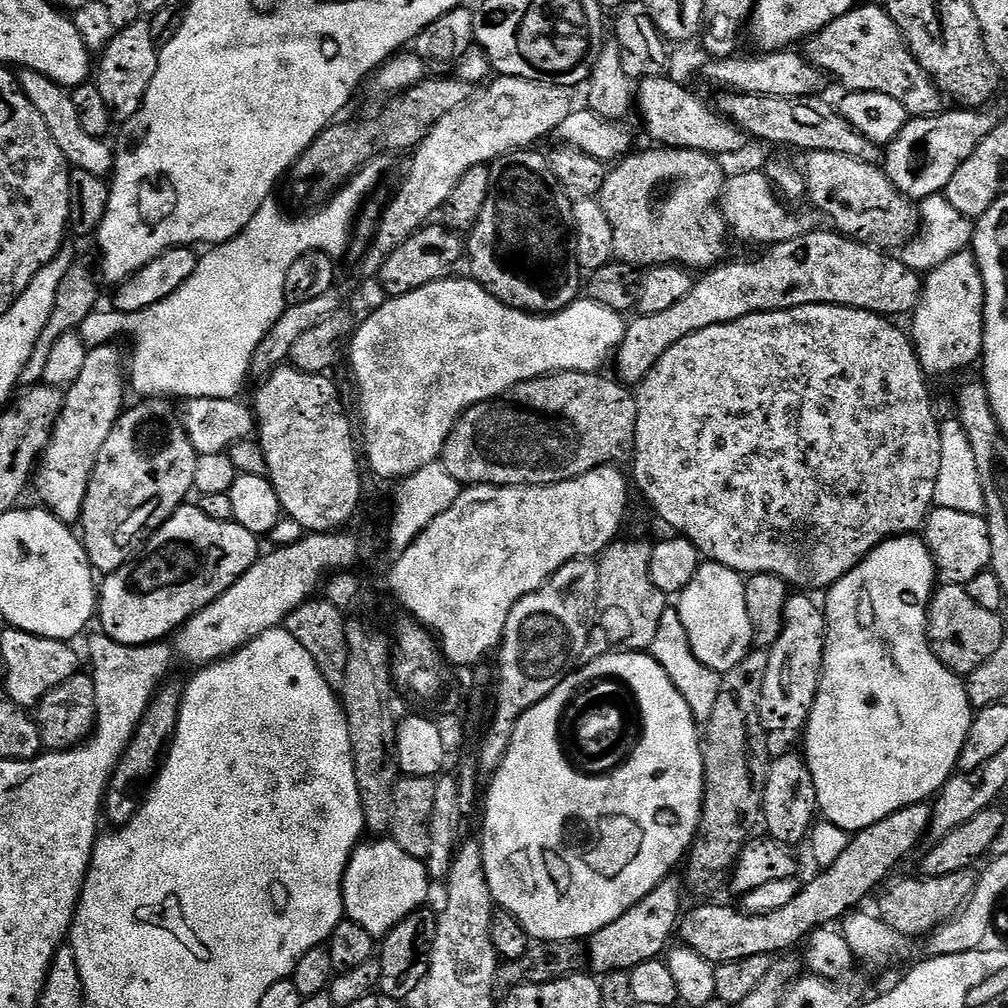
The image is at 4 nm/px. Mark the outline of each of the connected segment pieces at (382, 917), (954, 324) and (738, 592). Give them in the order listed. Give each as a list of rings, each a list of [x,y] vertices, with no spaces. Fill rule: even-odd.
[[[391,838],[363,841],[352,852],[344,872],[343,904],[345,915],[377,940],[383,939],[400,921],[423,907],[430,894],[432,879],[427,865],[404,850]]]
[[[965,250],[954,254],[946,262],[938,265],[923,277],[924,293],[920,296],[920,304],[911,313],[912,328],[910,339],[916,346],[916,356],[920,365],[929,377],[948,376],[951,372],[960,372],[972,363],[981,359],[984,350],[984,282],[976,254]]]
[[[704,562],[678,596],[678,611],[682,626],[686,626],[686,638],[690,638],[694,658],[698,658],[702,666],[721,674],[734,670],[734,666],[738,666],[754,648],[744,582],[741,573],[721,564]]]

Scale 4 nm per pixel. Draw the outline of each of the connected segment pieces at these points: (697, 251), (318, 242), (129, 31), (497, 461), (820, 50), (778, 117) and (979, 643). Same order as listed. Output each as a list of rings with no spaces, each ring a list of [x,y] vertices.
[[[652,146],[649,152],[636,150],[623,157],[609,171],[598,197],[602,210],[606,210],[606,218],[610,218],[610,230],[614,230],[615,259],[641,270],[661,264],[675,264],[689,270],[711,270],[720,264],[728,252],[724,245],[726,225],[718,211],[720,194],[726,183],[726,171],[720,164],[723,163],[707,152],[663,146]]]
[[[377,155],[376,159],[368,161],[339,192],[335,193],[323,205],[321,212],[312,212],[309,216],[287,216],[280,209],[280,204],[276,198],[269,198],[267,202],[258,210],[258,214],[254,214],[254,218],[250,218],[250,222],[242,229],[240,234],[227,240],[224,244],[218,244],[207,249],[208,253],[200,256],[198,266],[194,270],[194,274],[190,274],[190,278],[186,278],[186,282],[182,282],[182,286],[178,286],[178,290],[174,290],[174,294],[170,294],[170,298],[162,298],[162,302],[158,302],[158,306],[150,306],[141,312],[134,314],[126,314],[125,312],[117,312],[109,310],[97,310],[90,314],[90,318],[86,318],[86,322],[82,322],[82,326],[78,329],[78,334],[82,337],[85,344],[89,348],[97,348],[103,344],[111,344],[119,341],[119,336],[129,336],[132,339],[132,356],[130,352],[130,388],[137,392],[140,398],[177,398],[176,396],[184,396],[185,401],[200,398],[216,398],[216,399],[232,399],[235,400],[241,394],[244,383],[250,379],[252,371],[252,359],[258,344],[262,342],[262,338],[266,338],[266,334],[272,329],[274,324],[278,322],[278,318],[282,318],[286,307],[284,295],[286,294],[286,274],[290,274],[290,266],[294,266],[294,262],[298,262],[298,258],[307,252],[325,252],[326,255],[333,258],[340,258],[343,252],[347,253],[350,248],[350,233],[354,228],[354,221],[361,215],[362,209],[365,207],[368,195],[376,188],[376,183],[384,176],[384,171],[388,168],[387,155]]]
[[[144,18],[119,29],[110,43],[104,47],[98,60],[94,83],[98,90],[102,90],[106,106],[110,106],[113,121],[123,122],[138,114],[146,98],[146,90],[150,90],[150,82],[154,82],[159,57],[158,45],[152,39],[152,25]]]
[[[553,372],[550,376],[539,376],[533,380],[522,382],[505,392],[503,396],[497,396],[495,400],[487,400],[468,408],[458,418],[454,430],[450,432],[450,438],[446,438],[442,457],[444,468],[461,486],[492,484],[495,488],[538,488],[541,484],[557,484],[567,480],[577,480],[579,476],[595,468],[623,465],[623,460],[627,461],[636,451],[636,427],[638,426],[636,396],[633,389],[625,386],[619,379],[613,378],[611,375],[609,375],[610,377],[604,375],[600,372]]]
[[[879,3],[863,4],[852,8],[807,41],[809,62],[831,79],[833,76],[840,80],[841,89],[890,94],[890,98],[898,98],[898,102],[906,106],[912,118],[937,115],[942,108],[942,93],[914,58],[894,18],[890,18],[887,8]]]
[[[725,91],[718,103],[721,116],[744,131],[753,141],[765,140],[768,144],[789,144],[809,152],[833,152],[858,158],[867,164],[876,164],[882,152],[877,144],[866,138],[846,122],[835,103],[827,104],[823,95],[818,96],[755,96],[741,92]]]
[[[941,583],[933,592],[927,610],[928,642],[932,652],[954,673],[967,674],[978,670],[978,666],[982,666],[982,662],[986,662],[1006,638],[1003,615],[978,606],[963,584]]]

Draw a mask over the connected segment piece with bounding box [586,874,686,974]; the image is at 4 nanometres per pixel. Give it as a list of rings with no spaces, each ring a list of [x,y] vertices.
[[[676,874],[667,876],[657,888],[650,890],[642,902],[626,910],[622,918],[610,922],[610,926],[602,926],[602,930],[587,937],[586,964],[593,973],[631,972],[642,962],[650,962],[665,955],[669,947],[668,939],[674,936],[682,919],[680,903],[684,900],[686,884],[678,877]]]

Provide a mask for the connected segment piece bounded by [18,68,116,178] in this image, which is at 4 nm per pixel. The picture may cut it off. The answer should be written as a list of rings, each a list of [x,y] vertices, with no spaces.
[[[29,68],[23,69],[18,76],[22,90],[30,102],[34,102],[38,114],[46,118],[46,126],[50,126],[50,134],[54,134],[54,142],[66,154],[69,165],[75,170],[86,170],[86,174],[95,176],[111,177],[112,170],[116,166],[116,153],[107,139],[86,134],[82,121],[78,118],[78,110],[74,110],[74,102],[69,89],[64,88],[58,82],[46,78],[46,74],[38,74]]]

